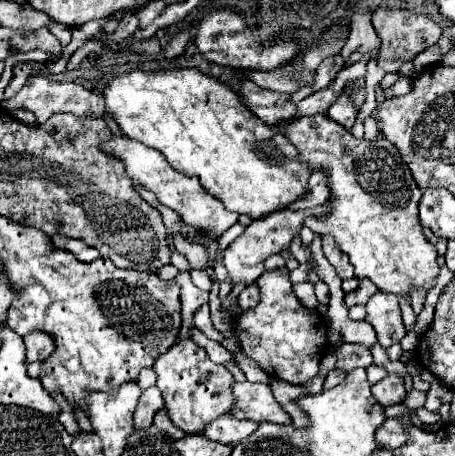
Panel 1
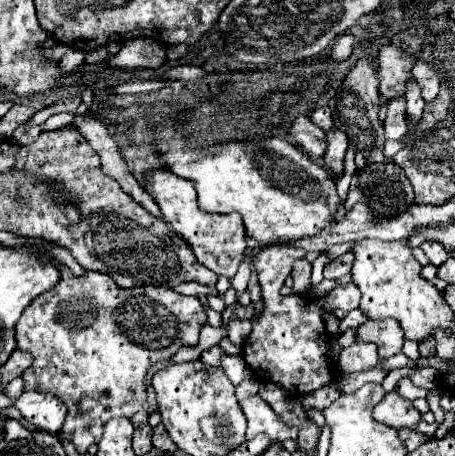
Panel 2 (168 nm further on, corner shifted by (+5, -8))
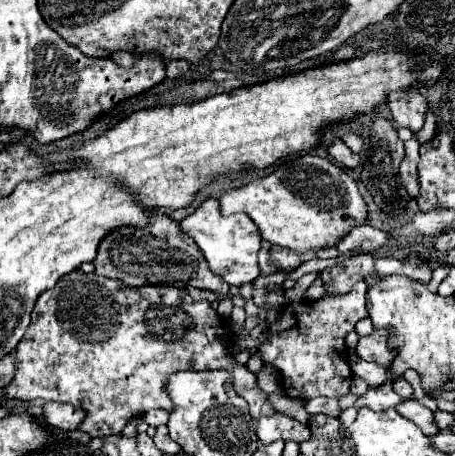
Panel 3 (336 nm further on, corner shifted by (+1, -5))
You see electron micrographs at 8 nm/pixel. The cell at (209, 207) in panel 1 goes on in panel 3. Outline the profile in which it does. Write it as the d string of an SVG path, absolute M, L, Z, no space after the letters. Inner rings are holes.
M208 197L202 201L202 205L194 213L190 213L180 221L180 227L202 249L210 271L220 275L226 283L242 285L242 283L254 281L260 275L256 255L260 251L262 239L260 239L258 227L250 221L250 217L246 217L246 213L234 213L224 217L218 211L218 201L214 197Z

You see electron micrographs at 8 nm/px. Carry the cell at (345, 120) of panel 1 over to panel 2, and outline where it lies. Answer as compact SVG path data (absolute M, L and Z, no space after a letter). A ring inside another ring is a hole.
M340 130L328 132L328 152L324 156L324 162L328 164L328 168L332 168L334 174L340 174L344 168L342 160L344 160L346 148L348 148L348 138L344 132Z

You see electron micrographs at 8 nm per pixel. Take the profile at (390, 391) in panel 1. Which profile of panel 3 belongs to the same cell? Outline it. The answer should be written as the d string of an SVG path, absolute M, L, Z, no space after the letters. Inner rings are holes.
M406 399L406 401L398 403L394 409L396 409L402 417L410 419L412 423L416 423L416 425L422 429L424 435L430 435L430 433L436 433L436 431L438 431L436 423L434 423L432 411L430 411L428 407L424 407L422 403L418 403L416 399Z

